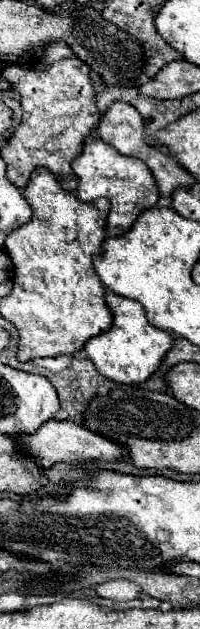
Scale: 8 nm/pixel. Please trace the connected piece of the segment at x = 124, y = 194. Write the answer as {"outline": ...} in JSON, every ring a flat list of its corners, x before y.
{"outline":[[89,138,85,142,83,152,71,162,71,168,79,176,79,188,77,188,79,200,95,202,101,196,111,200,111,212,107,218,107,234,111,238,123,236,135,224,139,214,143,210,153,208,159,200,159,190,155,186,155,180,149,168,137,158,117,154,115,148,111,148,99,138]]}

